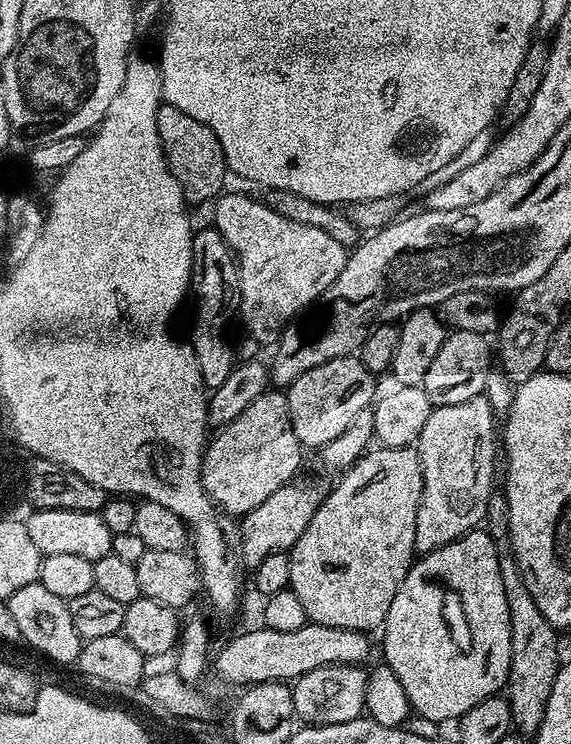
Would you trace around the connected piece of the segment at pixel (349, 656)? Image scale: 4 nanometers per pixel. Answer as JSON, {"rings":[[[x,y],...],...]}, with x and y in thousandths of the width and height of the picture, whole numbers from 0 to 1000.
{"rings":[[[545,836],[532,839],[529,847],[506,847],[501,852],[450,841],[443,849],[410,856],[380,882],[377,878],[375,892],[378,887],[378,901],[392,913],[419,922],[517,917],[529,906],[557,901],[557,895],[595,891],[636,894],[644,882],[644,859],[634,849]]]}

